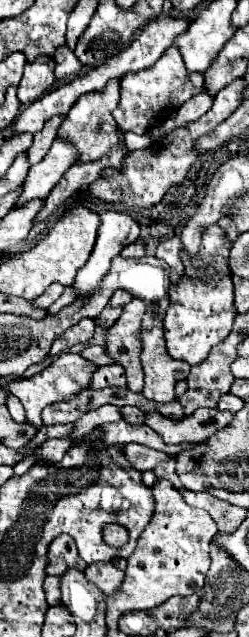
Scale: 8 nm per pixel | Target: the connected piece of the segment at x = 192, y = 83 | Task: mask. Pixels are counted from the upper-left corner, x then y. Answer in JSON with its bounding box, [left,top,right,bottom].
[112,46,202,134]

